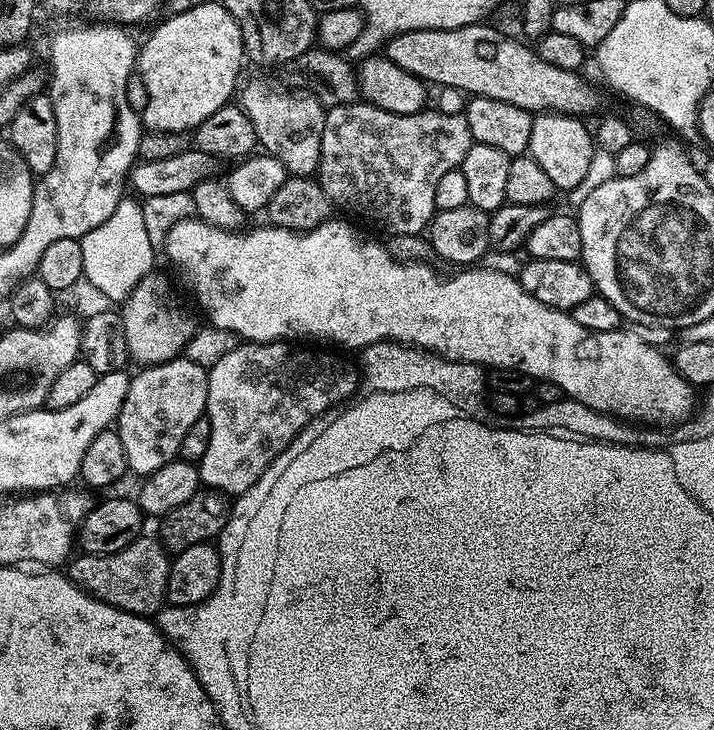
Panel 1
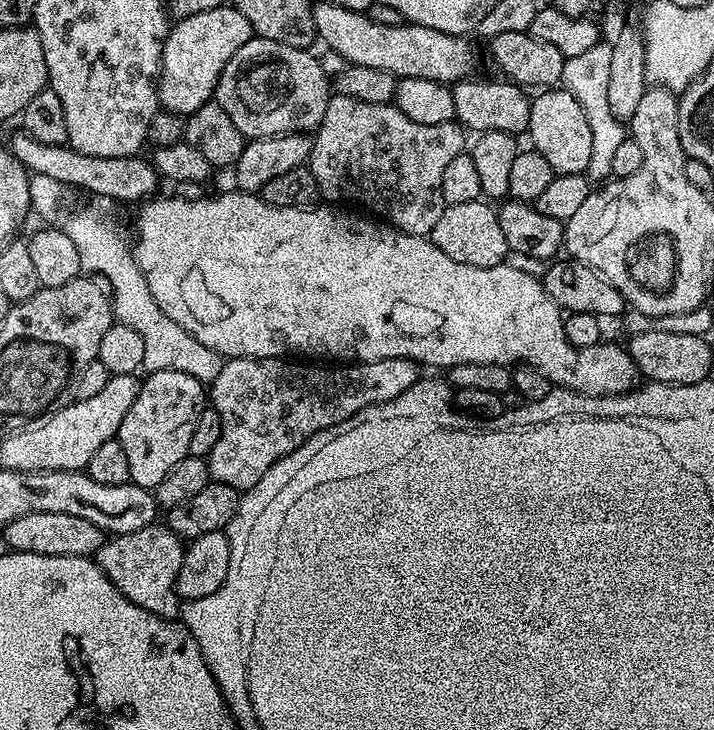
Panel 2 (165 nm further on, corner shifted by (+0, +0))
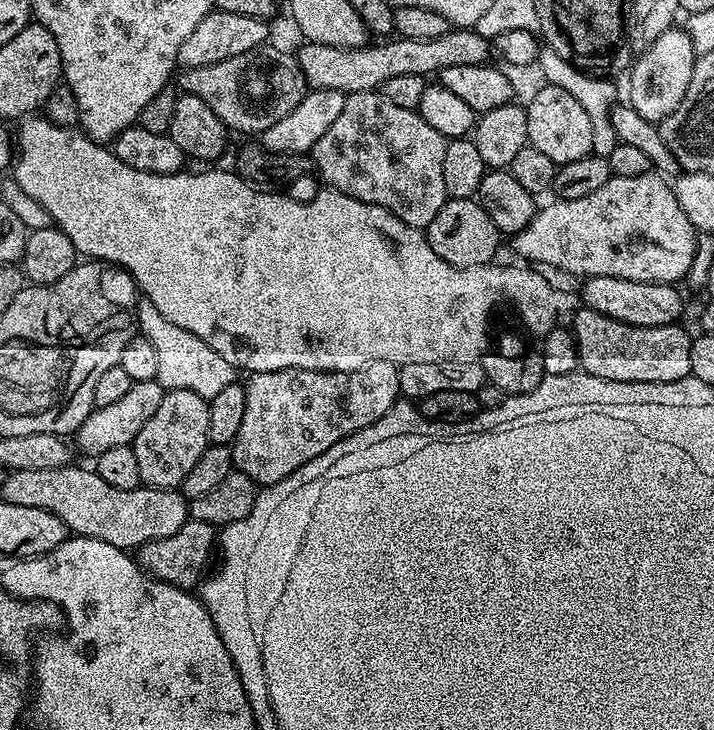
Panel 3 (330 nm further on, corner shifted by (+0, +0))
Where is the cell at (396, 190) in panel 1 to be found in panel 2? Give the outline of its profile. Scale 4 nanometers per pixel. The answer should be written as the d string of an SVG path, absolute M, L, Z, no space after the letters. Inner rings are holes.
M332 94L328 97L326 114L322 114L322 122L314 130L312 153L306 164L311 168L320 195L325 201L349 200L352 204L361 204L369 208L364 210L373 217L387 222L396 231L428 238L446 207L442 198L442 173L452 159L458 158L458 154L465 151L464 136L465 129L451 120L422 126L422 122L410 122L410 118L406 118L406 114L402 114L395 103L375 104Z

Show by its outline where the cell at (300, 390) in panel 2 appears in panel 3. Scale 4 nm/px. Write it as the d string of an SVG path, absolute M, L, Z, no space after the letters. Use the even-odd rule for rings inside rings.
M374 362L356 372L315 372L301 368L287 368L273 372L254 372L247 377L246 411L236 439L232 441L232 463L235 471L246 474L258 486L277 484L294 470L318 458L330 446L345 440L350 434L378 422L395 406L401 395L399 367L390 362Z

